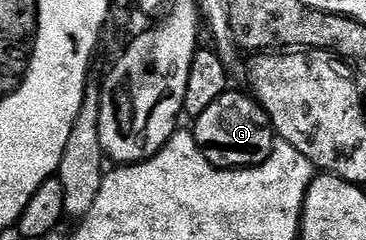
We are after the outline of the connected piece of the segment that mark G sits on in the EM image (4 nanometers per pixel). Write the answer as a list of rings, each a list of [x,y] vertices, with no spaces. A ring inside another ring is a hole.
[[[225,91],[218,101],[214,101],[214,105],[206,108],[206,113],[195,116],[193,123],[196,124],[191,124],[190,130],[202,157],[206,157],[206,161],[215,167],[259,167],[268,160],[272,147],[278,142],[270,117],[251,94],[241,91]]]

